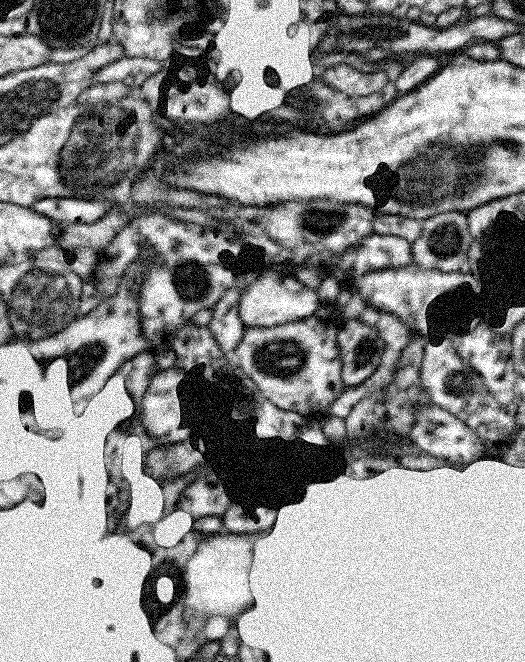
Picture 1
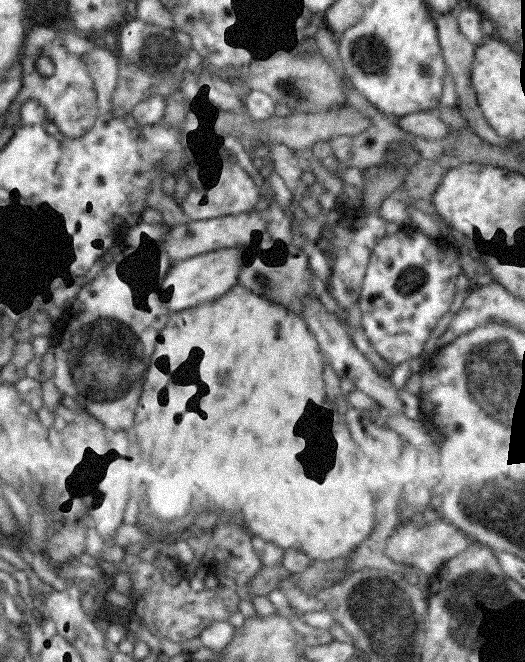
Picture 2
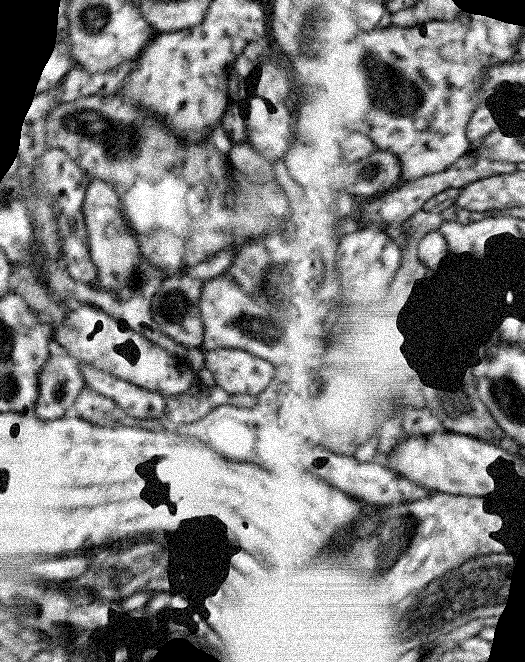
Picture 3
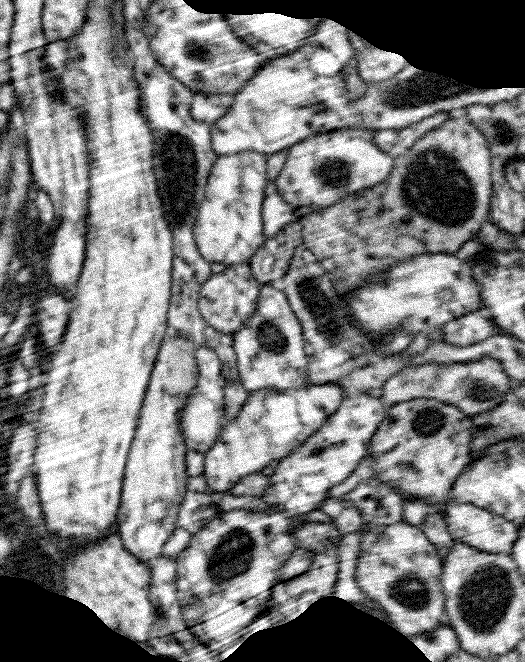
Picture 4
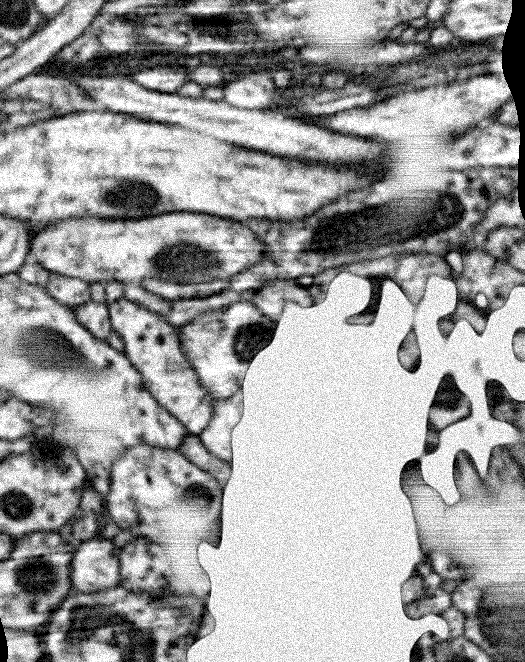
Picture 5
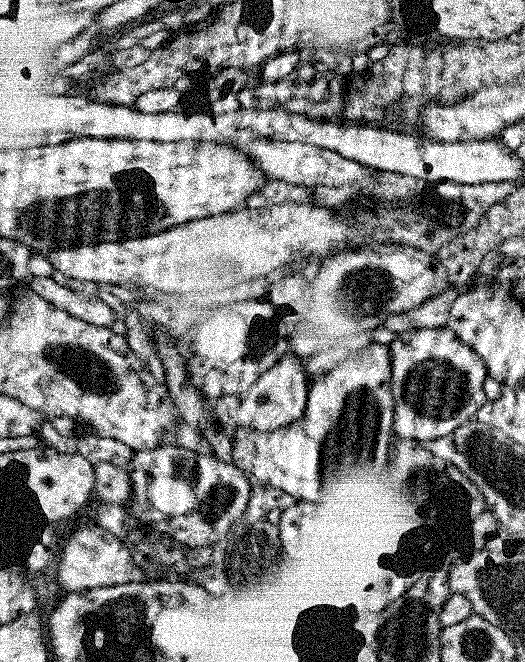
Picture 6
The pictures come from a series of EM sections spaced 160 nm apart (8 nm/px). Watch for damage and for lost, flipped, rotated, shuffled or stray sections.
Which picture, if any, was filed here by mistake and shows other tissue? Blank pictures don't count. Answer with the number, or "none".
2

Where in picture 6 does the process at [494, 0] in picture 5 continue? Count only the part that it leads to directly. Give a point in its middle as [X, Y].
[481, 16]

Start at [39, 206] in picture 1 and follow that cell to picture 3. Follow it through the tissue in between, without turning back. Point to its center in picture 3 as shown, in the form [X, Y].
[234, 433]

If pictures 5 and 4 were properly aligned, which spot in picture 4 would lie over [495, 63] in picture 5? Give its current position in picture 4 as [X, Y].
[34, 57]

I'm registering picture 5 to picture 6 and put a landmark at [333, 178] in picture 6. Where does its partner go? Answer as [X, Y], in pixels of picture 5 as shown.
[332, 200]

